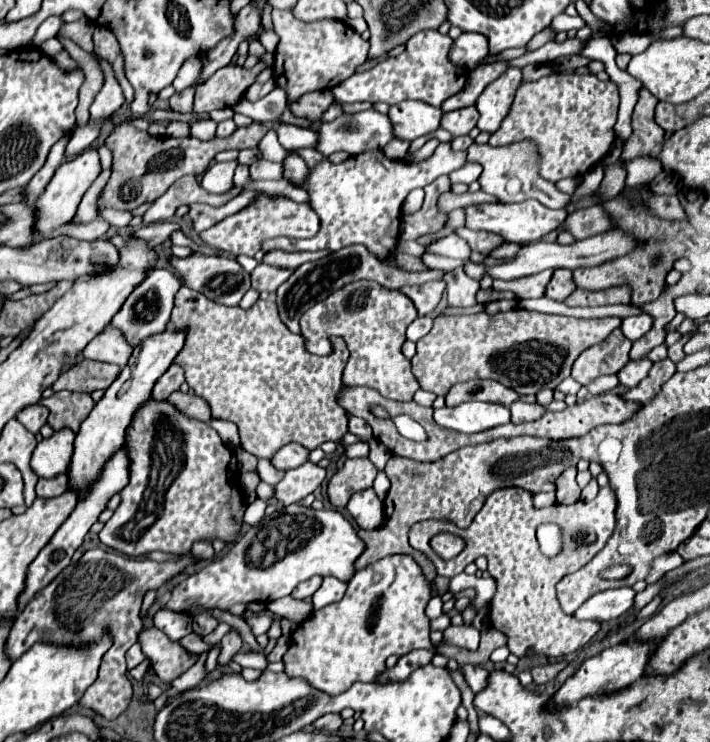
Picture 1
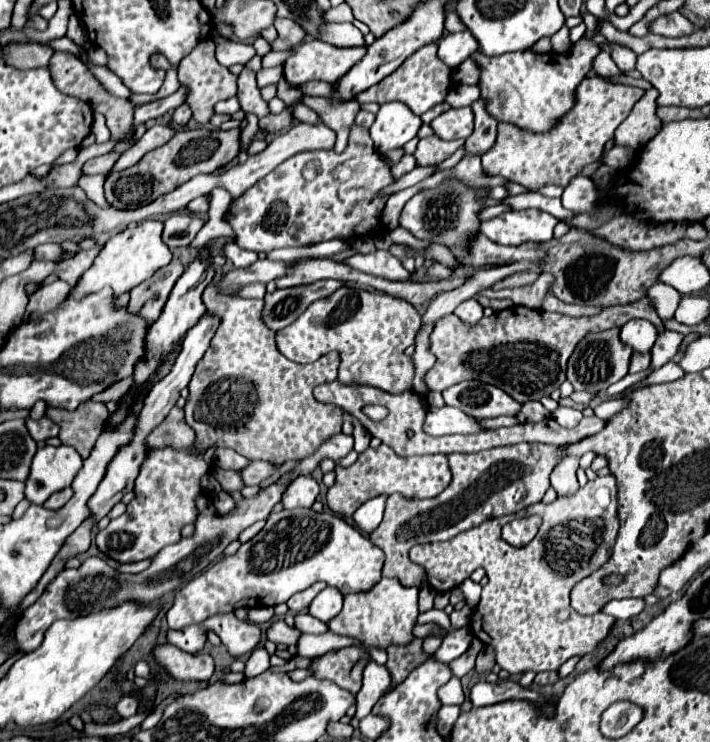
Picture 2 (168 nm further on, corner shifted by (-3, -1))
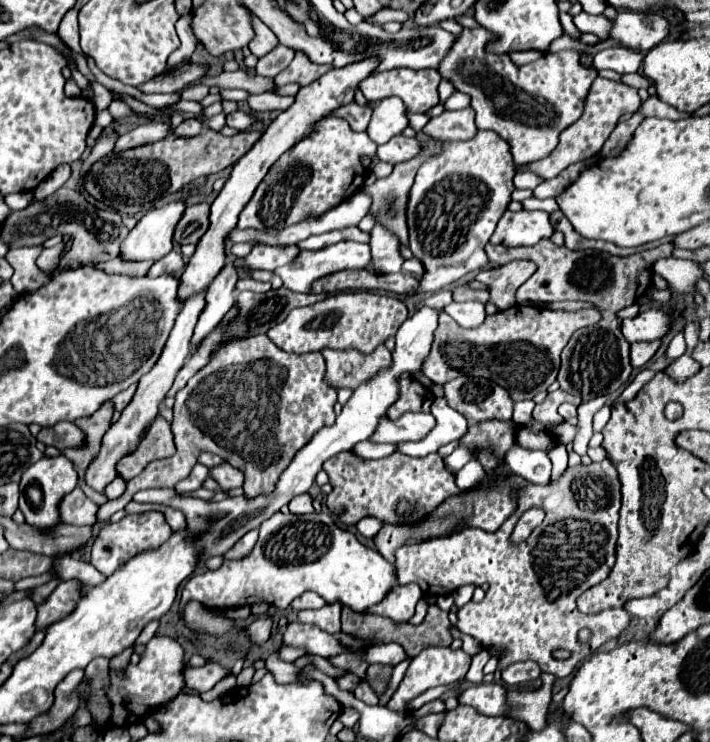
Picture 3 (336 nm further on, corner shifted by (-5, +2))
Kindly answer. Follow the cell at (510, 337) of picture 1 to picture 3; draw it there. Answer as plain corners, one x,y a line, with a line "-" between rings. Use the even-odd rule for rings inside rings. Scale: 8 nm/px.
514,305
506,311
488,315
476,329
462,329
450,315
442,313
440,325
434,333
432,351
422,371
436,385
444,385
460,375
474,375
504,387
512,395
512,401
534,399
534,395
546,391
556,381
560,371
560,353
574,331
596,325
600,319
602,317
596,309
554,311
548,307

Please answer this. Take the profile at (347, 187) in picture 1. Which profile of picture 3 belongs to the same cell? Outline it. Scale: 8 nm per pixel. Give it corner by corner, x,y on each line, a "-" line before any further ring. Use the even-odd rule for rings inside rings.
326,117
306,139
296,143
272,165
254,197
244,207
238,229
256,229
278,235
282,229
306,217
322,215
330,207
336,207
364,185
370,171
362,165
362,157
374,157
374,151
376,145
366,131
352,131
342,117

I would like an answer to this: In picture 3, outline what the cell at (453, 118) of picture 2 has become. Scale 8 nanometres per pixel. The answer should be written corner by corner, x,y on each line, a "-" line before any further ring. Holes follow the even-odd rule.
466,107
462,111
444,111
438,117
432,117
422,129
426,135
440,141
466,141
478,133
474,123
474,109

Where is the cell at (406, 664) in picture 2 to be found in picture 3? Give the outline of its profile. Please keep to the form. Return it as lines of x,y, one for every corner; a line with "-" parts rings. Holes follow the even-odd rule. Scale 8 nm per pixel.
370,665
368,671
366,671
366,677
368,677
368,683
370,687
376,691
376,695
384,695
386,691
386,685
390,683
390,677
392,677
392,665

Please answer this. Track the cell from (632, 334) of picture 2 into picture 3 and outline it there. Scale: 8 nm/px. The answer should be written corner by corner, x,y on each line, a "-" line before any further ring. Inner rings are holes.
646,309
634,319
622,321
622,333
630,343
660,339
670,327
670,309

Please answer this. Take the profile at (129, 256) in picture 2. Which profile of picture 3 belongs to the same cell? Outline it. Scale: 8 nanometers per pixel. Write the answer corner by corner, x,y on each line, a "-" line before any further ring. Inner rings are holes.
174,201
160,209
146,213
138,225
128,233
120,245
120,257
124,261
146,261
162,259
172,251
174,225
182,217
184,203

